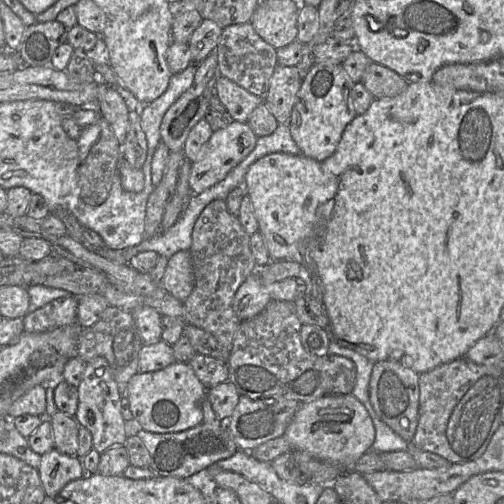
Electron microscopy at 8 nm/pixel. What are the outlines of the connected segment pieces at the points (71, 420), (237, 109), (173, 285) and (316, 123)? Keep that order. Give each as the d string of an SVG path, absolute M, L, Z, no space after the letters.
M57 411L49 417L52 425L54 448L69 455L77 455L79 424L74 416Z
M217 76L214 84L215 94L226 108L230 118L246 123L251 113L260 105L262 99L248 92L224 76Z
M178 251L168 259L161 287L183 303L188 298L194 287L189 251Z
M314 64L305 75L291 111L289 129L301 154L323 161L334 154L347 125L357 116L351 91L354 82L342 64Z

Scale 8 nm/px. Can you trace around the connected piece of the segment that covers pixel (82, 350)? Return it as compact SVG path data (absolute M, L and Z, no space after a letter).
M108 306L94 325L82 328L78 338L76 357L85 362L97 356L104 357L122 394L125 395L126 384L132 376L139 372L139 353L143 345L133 314L115 306Z

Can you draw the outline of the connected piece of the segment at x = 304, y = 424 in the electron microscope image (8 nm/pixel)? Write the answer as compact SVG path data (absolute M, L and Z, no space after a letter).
M350 393L326 395L301 403L283 436L292 450L306 451L314 457L341 464L347 471L353 471L356 461L371 450L375 429L364 405Z

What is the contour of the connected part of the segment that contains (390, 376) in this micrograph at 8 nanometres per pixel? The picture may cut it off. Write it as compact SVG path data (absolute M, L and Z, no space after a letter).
M389 358L373 364L369 398L377 416L408 444L411 443L418 424L419 374L400 360Z

